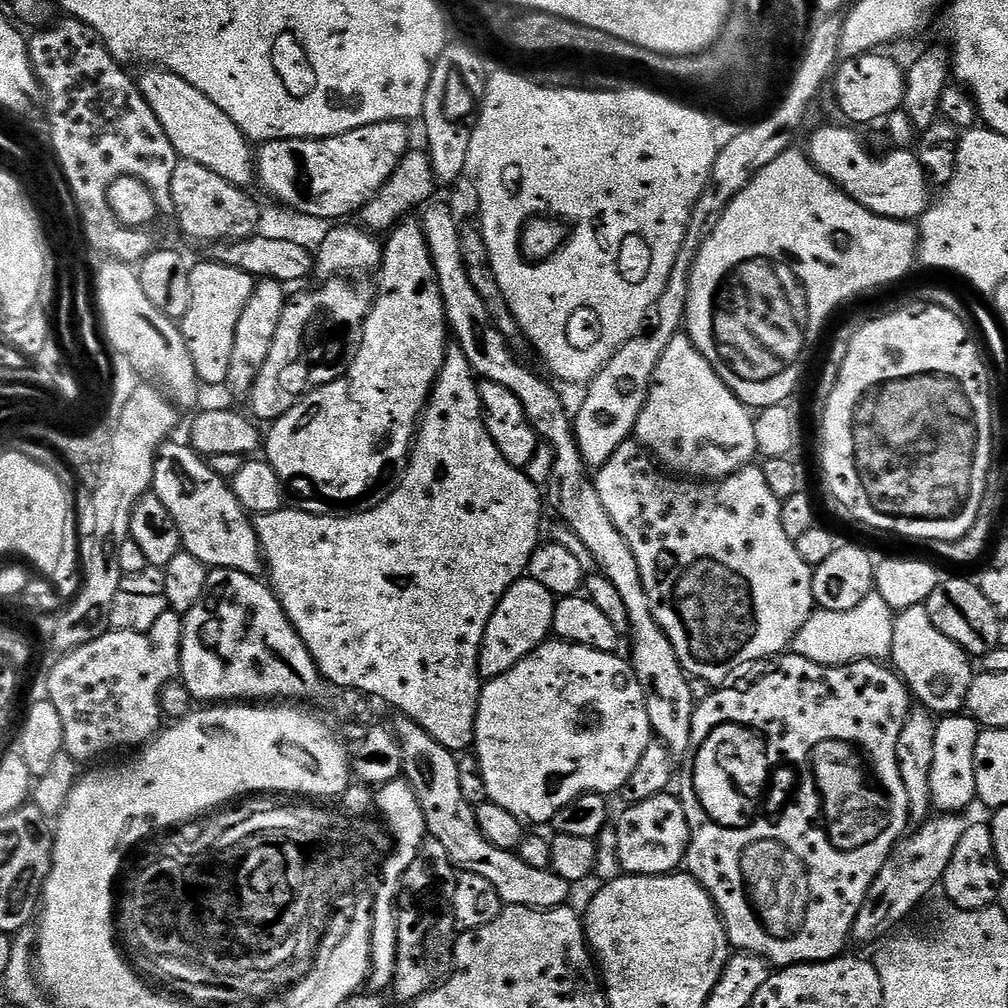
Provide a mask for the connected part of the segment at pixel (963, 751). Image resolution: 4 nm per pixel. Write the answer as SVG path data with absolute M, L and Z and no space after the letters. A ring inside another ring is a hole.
M948 714L936 725L934 734L934 760L930 766L932 803L941 813L960 814L968 803L976 800L974 778L974 746L981 729L967 714Z

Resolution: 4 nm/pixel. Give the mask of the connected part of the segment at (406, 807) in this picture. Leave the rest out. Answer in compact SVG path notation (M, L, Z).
M401 778L379 785L374 792L374 808L380 811L379 819L383 827L392 831L396 839L396 853L392 861L384 868L384 884L380 884L374 891L372 902L372 930L370 932L370 954L372 955L372 969L368 971L367 991L372 994L384 994L392 987L395 978L395 964L398 962L398 926L396 913L398 911L398 888L402 880L402 866L407 866L416 856L420 843L428 836L426 818L422 814L422 806L408 781Z

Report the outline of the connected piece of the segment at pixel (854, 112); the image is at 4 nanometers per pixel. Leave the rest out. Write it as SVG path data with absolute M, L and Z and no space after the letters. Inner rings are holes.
M867 54L863 56L850 57L843 61L842 66L836 72L836 104L840 107L840 112L845 116L847 123L852 126L860 126L856 124L872 124L875 122L883 121L885 116L889 116L891 112L901 111L902 105L904 103L904 81L906 79L906 72L903 67L899 68L894 61L888 56L880 56L881 54Z

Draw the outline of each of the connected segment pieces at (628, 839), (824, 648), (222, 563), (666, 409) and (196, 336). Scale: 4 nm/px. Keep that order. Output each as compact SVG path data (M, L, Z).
M666 791L637 804L629 803L627 807L616 824L616 856L624 867L621 869L629 876L665 876L667 872L677 871L688 855L688 823L679 795Z
M875 594L862 598L854 610L816 610L812 617L798 630L792 639L791 651L802 658L810 658L810 662L818 662L826 666L837 668L840 664L850 664L853 660L878 660L887 661L892 655L894 642L894 622L896 621L894 609L886 606L882 597Z
M169 442L160 447L154 466L152 492L162 498L162 506L170 510L170 518L178 526L183 551L194 554L209 570L229 568L259 577L262 553L256 525L238 502L231 483L218 475L211 463L187 443Z
M686 334L676 335L670 346L662 350L634 436L665 469L688 478L719 480L721 476L743 468L757 455L753 413L724 385L708 359L692 345Z
M219 262L200 264L190 271L190 306L182 321L184 341L194 358L196 378L201 385L227 385L230 354L234 351L234 330L246 302L250 302L257 281L250 274Z

